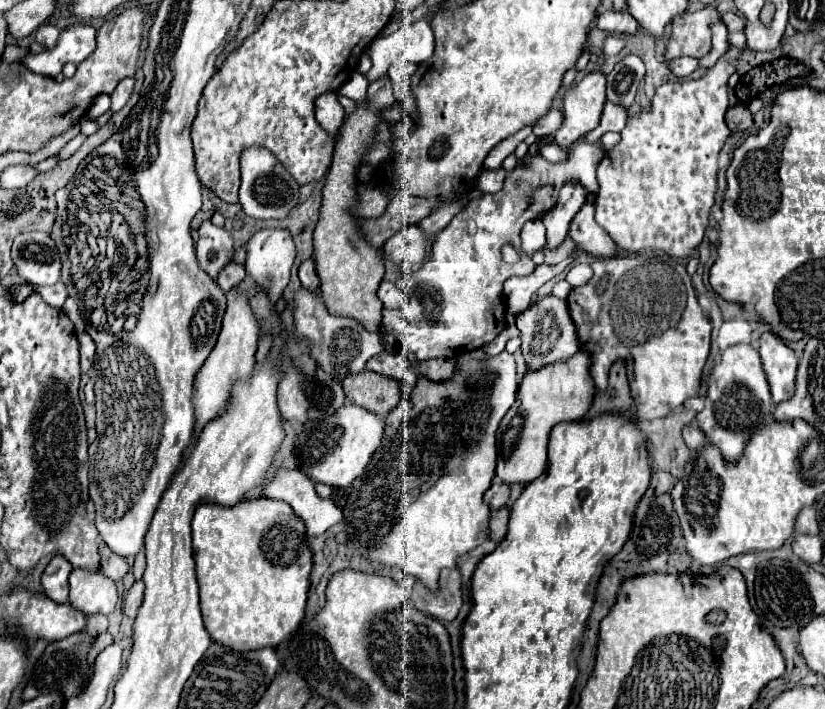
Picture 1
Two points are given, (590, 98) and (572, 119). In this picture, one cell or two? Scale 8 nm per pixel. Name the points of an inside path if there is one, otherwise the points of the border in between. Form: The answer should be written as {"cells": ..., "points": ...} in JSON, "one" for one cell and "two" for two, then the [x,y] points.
{"cells":"one","points":[[581,108]]}

